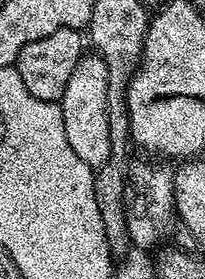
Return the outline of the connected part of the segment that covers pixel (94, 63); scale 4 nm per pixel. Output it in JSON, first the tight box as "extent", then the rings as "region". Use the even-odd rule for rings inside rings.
{"extent":[60,52,111,170],"region":[[[96,52],[83,55],[65,88],[60,103],[68,142],[76,156],[96,170],[111,156],[110,129],[108,128],[108,70],[103,58]]]}

